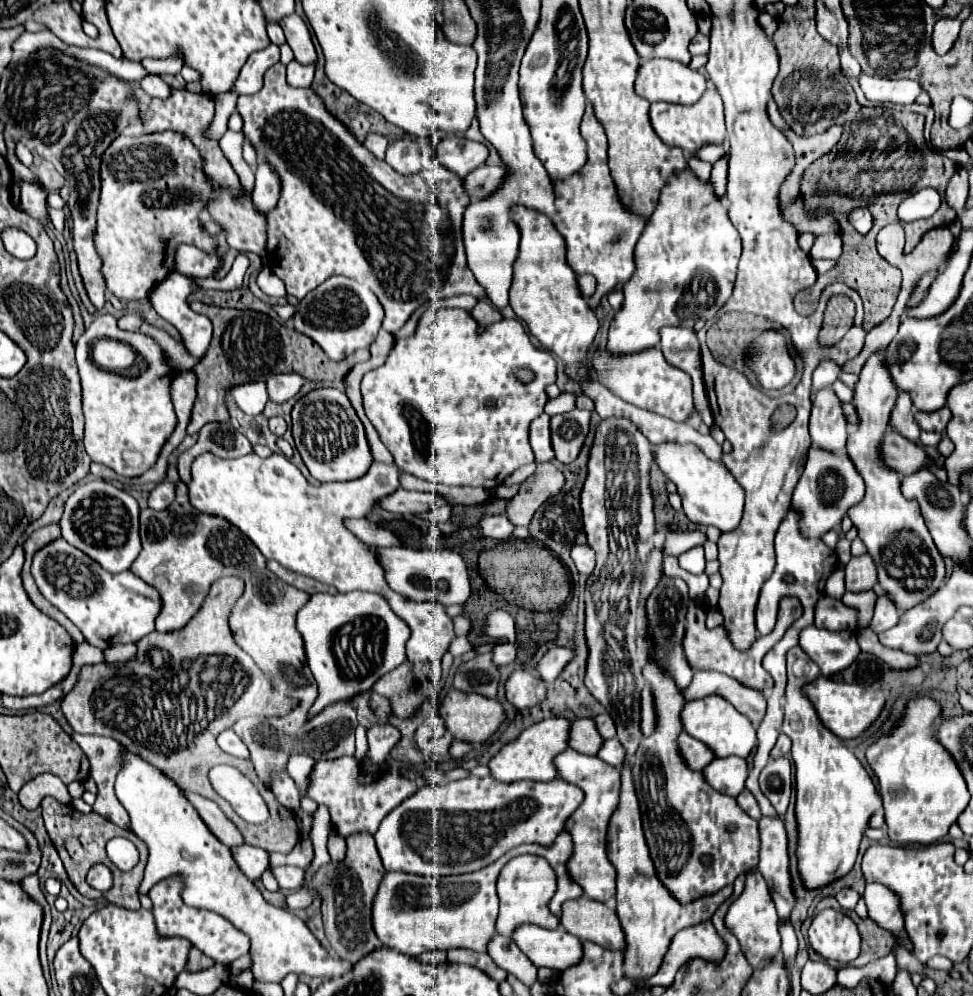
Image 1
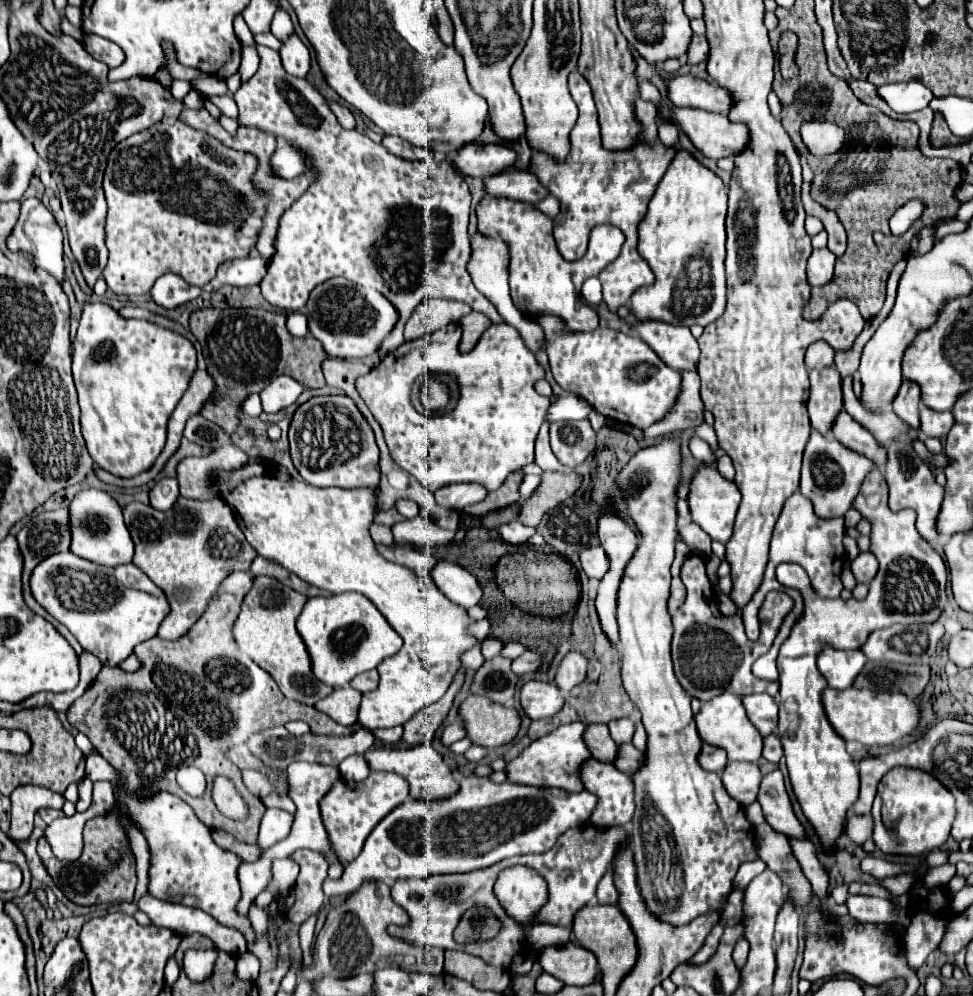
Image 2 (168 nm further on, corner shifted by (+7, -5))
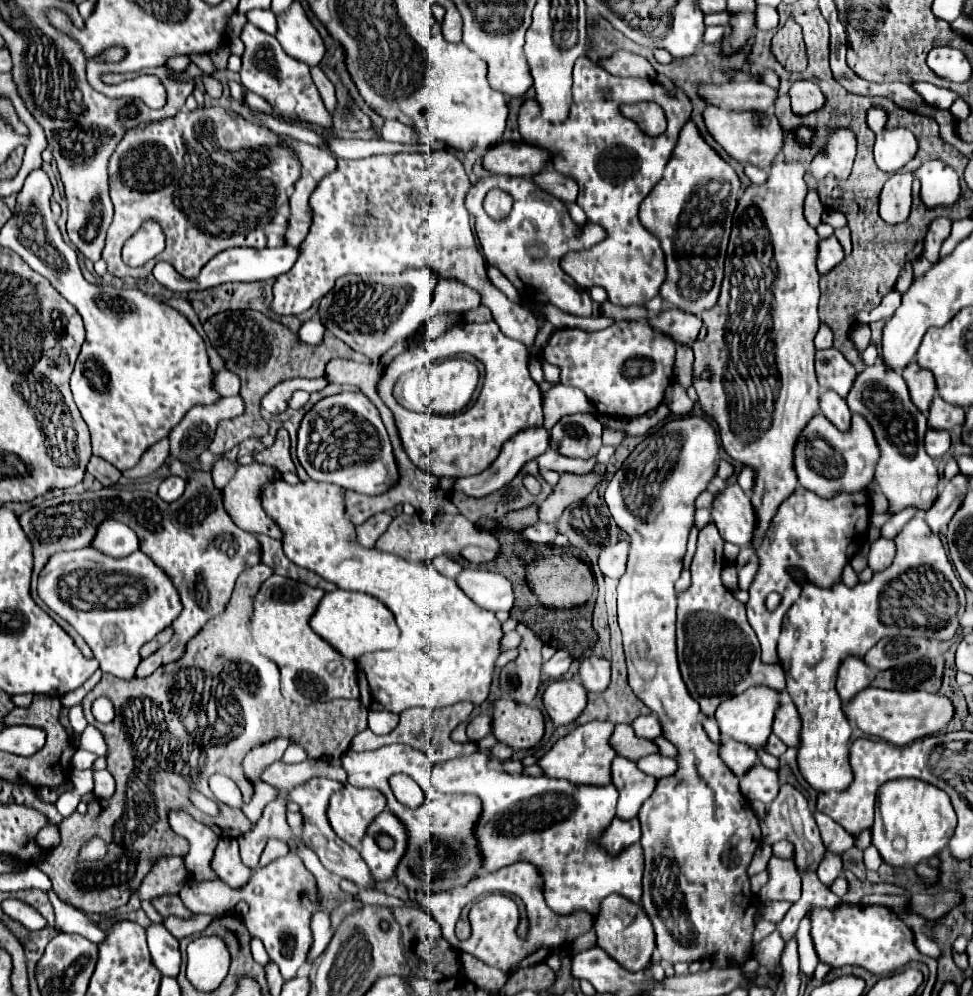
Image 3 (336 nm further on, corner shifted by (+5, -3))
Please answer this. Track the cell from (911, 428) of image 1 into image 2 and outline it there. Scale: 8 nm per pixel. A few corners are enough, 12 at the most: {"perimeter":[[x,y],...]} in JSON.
{"perimeter":[[903,381],[893,411],[919,429],[919,387]]}

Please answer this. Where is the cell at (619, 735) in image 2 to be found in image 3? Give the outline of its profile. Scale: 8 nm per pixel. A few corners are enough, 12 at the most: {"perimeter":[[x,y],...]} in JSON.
{"perimeter":[[657,715],[637,717],[631,727],[639,737],[663,737]]}

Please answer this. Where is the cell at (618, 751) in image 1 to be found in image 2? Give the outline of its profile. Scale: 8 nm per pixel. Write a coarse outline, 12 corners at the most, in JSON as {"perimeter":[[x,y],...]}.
{"perimeter":[[631,743],[619,745],[615,767],[631,775],[643,761],[643,753]]}

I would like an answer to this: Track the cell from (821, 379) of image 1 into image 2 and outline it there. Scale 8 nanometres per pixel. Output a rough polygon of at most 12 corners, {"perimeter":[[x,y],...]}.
{"perimeter":[[825,341],[809,345],[809,371],[833,367],[835,351]]}

